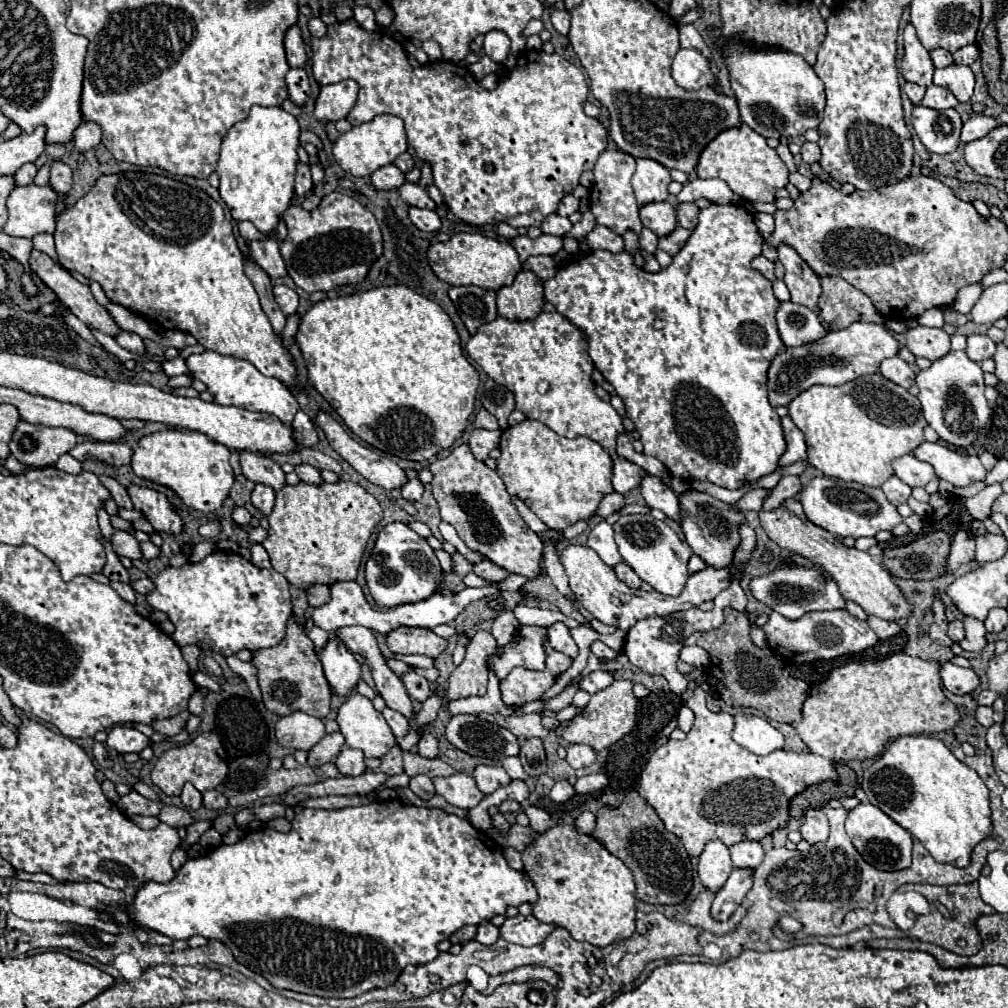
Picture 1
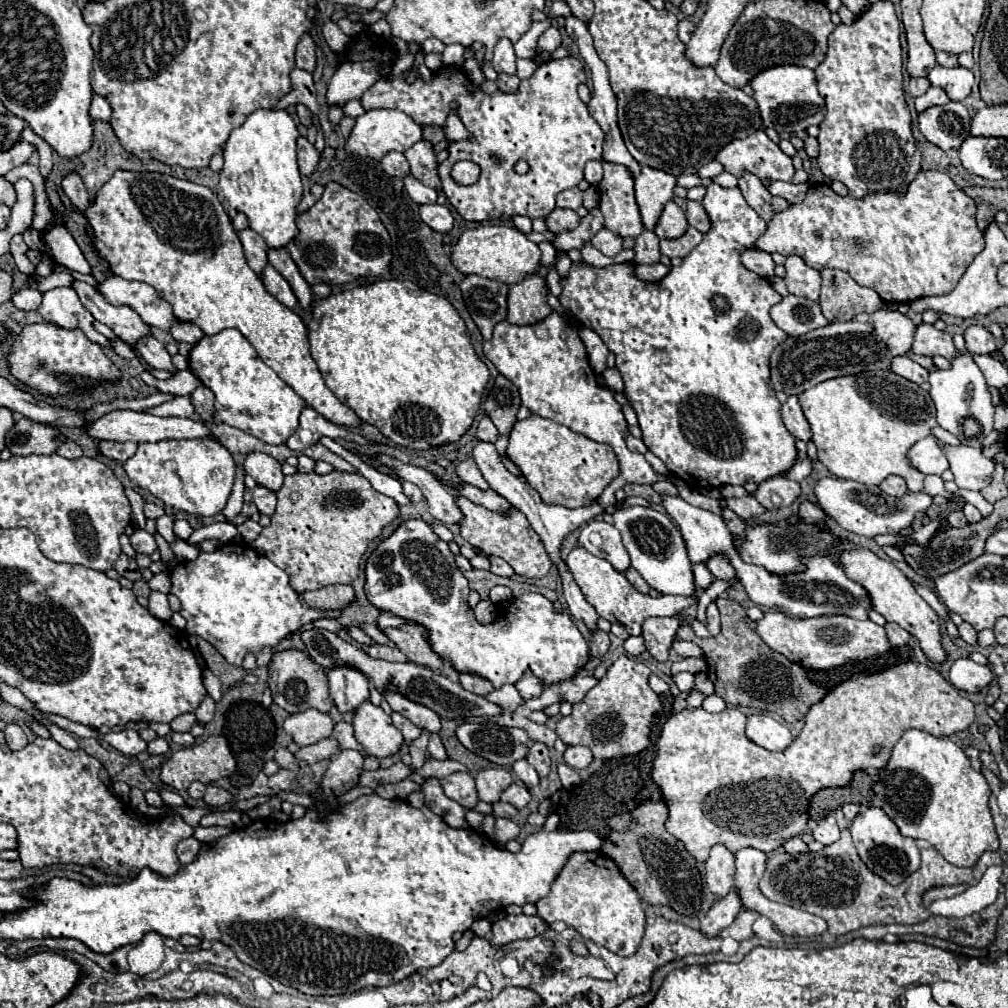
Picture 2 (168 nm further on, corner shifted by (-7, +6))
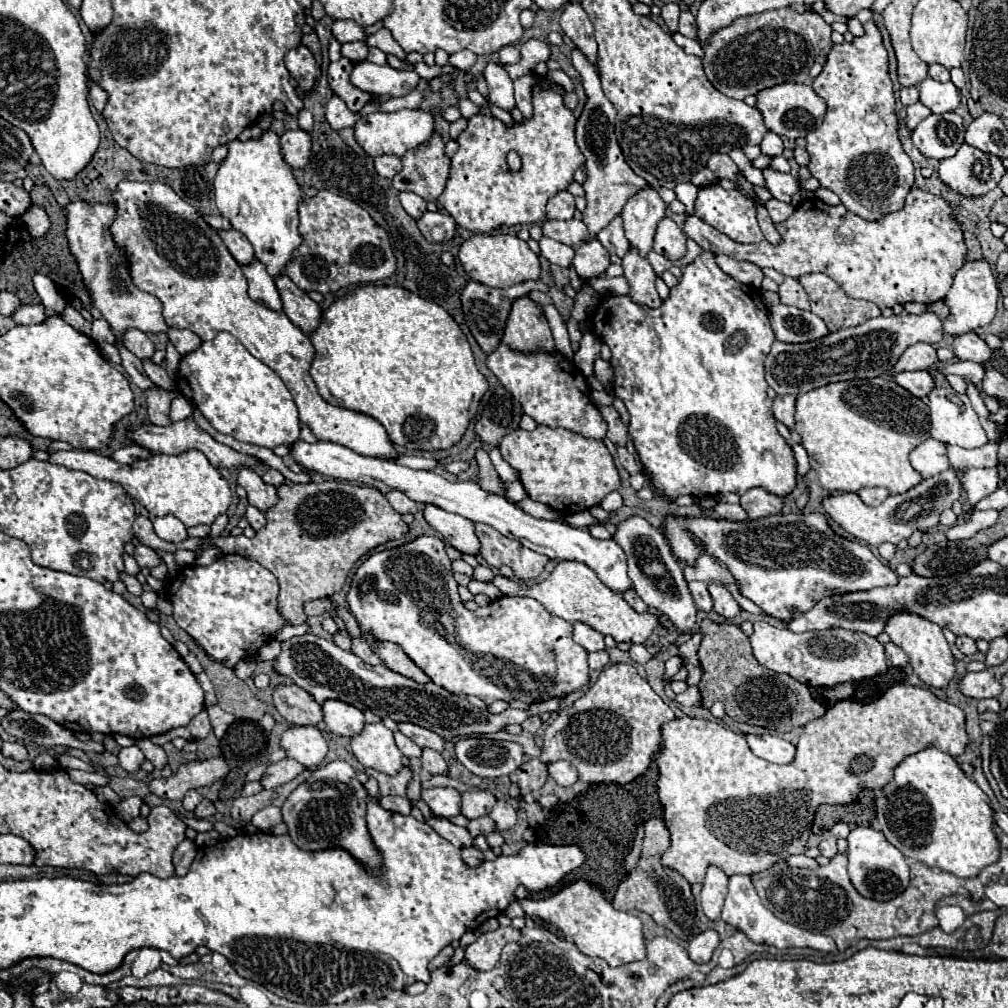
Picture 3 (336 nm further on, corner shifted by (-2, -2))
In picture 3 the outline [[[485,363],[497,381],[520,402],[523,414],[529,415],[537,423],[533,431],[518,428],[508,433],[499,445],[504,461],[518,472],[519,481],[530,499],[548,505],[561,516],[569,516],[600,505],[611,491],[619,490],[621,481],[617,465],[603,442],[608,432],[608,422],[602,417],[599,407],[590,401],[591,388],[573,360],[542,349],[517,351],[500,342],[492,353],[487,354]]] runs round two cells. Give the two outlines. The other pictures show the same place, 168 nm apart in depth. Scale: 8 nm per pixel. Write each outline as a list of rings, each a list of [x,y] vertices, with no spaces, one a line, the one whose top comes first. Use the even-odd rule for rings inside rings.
[[[500,342],[492,353],[487,354],[485,363],[497,381],[520,402],[523,414],[529,415],[537,425],[568,429],[597,441],[606,438],[608,422],[602,417],[599,407],[590,401],[591,388],[573,360],[542,349],[517,351]]]
[[[537,425],[533,431],[518,428],[502,438],[499,448],[504,461],[518,472],[519,481],[528,497],[548,505],[561,516],[569,516],[600,505],[606,495],[621,487],[617,465],[604,442],[578,435],[568,429],[550,429],[544,425]]]

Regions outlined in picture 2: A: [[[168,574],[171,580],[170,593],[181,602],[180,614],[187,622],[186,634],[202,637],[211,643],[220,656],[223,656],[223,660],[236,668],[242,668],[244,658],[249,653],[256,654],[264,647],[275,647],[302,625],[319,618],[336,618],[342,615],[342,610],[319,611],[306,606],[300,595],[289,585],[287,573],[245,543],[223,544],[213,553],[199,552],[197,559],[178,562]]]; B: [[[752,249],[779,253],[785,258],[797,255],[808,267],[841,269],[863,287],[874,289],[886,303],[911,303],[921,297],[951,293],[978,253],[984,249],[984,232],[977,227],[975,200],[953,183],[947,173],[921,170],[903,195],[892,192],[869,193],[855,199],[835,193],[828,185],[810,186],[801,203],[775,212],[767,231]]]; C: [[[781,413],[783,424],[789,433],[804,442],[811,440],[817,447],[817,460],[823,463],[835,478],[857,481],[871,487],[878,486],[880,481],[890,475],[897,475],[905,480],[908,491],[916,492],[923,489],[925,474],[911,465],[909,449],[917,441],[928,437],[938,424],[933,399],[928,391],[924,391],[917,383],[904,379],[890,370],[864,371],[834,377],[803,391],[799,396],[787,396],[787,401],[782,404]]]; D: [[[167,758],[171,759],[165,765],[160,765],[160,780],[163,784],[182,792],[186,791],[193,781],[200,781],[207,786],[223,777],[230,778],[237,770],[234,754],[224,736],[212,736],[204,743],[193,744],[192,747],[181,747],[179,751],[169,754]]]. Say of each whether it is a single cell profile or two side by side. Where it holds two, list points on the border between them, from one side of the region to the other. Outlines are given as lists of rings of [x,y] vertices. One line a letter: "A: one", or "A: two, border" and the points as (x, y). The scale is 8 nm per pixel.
A: one
B: one
C: two, border (798, 396), (798, 403), (810, 429), (810, 439)
D: one

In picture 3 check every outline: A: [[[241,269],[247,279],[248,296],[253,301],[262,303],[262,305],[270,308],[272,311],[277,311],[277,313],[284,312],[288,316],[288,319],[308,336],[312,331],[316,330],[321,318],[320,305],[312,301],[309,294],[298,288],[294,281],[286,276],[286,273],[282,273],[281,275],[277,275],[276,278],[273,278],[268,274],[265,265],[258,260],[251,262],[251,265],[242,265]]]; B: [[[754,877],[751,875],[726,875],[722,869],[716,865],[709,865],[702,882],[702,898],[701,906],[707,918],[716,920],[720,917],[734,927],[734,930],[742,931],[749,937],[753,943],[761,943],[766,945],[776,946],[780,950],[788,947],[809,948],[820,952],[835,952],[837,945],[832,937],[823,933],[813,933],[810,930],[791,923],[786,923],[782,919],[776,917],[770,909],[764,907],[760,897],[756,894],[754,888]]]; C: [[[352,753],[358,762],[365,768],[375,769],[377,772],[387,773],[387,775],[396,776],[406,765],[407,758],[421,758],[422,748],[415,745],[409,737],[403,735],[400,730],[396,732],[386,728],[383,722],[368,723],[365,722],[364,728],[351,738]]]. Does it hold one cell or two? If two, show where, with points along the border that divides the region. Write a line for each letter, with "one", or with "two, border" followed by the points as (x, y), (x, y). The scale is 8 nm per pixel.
A: two, border (274, 278), (273, 281), (279, 293), (283, 311)
B: two, border (729, 876), (727, 892), (720, 912), (721, 916)
C: two, border (393, 732), (395, 744), (406, 758)

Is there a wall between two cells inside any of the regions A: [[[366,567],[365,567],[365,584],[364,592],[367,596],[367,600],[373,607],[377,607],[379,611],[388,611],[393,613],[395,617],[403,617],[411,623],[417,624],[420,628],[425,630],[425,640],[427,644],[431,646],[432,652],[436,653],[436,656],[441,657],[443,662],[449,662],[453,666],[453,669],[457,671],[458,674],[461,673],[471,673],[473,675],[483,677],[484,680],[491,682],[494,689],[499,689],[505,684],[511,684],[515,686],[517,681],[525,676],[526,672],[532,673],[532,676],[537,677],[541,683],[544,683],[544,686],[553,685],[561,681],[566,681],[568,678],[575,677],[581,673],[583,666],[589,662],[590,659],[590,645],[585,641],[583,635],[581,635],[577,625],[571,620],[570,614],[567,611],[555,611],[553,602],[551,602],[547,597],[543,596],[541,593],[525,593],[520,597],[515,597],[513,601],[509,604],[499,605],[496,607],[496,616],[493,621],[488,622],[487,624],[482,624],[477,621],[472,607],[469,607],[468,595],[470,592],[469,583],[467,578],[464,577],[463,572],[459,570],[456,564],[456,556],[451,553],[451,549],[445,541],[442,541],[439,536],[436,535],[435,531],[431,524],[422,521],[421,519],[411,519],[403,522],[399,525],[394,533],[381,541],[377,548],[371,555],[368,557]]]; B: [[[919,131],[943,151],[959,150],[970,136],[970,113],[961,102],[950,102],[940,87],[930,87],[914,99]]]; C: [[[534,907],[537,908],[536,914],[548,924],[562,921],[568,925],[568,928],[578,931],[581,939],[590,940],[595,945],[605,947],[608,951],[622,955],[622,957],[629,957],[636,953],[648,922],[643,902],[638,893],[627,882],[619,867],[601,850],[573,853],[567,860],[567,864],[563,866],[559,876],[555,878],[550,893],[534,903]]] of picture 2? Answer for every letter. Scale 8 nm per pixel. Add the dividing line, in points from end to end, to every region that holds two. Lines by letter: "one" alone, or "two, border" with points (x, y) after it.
A: one
B: two, border (950, 102), (929, 106), (919, 113)
C: one

